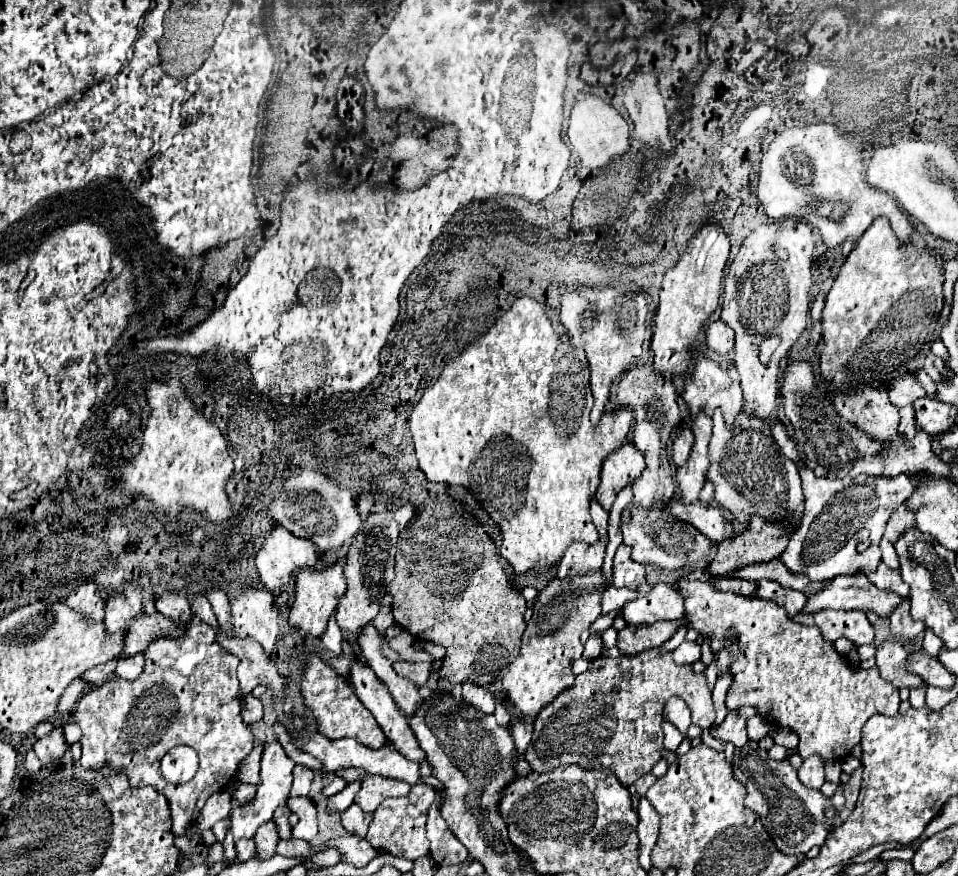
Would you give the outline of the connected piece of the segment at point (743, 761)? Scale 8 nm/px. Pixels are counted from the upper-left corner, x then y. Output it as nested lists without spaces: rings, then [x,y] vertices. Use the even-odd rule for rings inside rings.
[[[746,742],[746,748],[734,750],[732,774],[746,788],[744,804],[760,814],[760,820],[774,840],[780,852],[788,852],[788,856],[804,858],[812,846],[822,846],[830,826],[824,822],[824,808],[836,806],[838,812],[844,806],[844,790],[842,784],[832,798],[826,798],[822,792],[814,788],[806,788],[798,780],[798,772],[790,762],[778,762],[768,756],[766,750],[752,746],[754,742]]]

